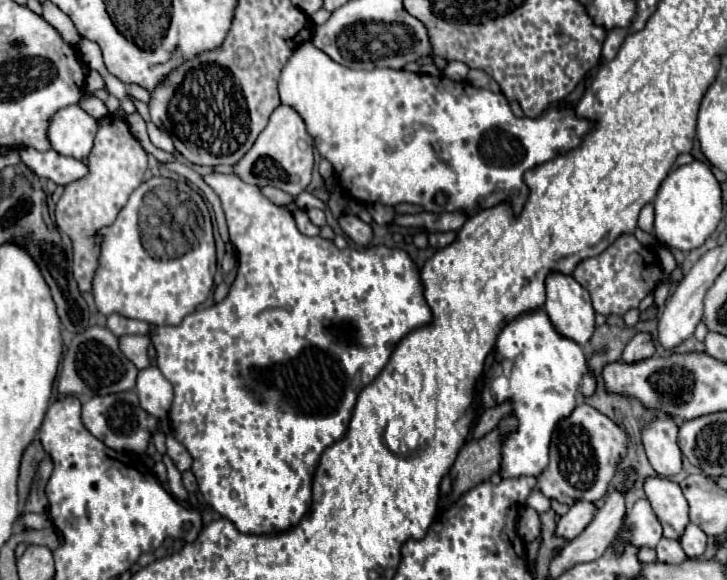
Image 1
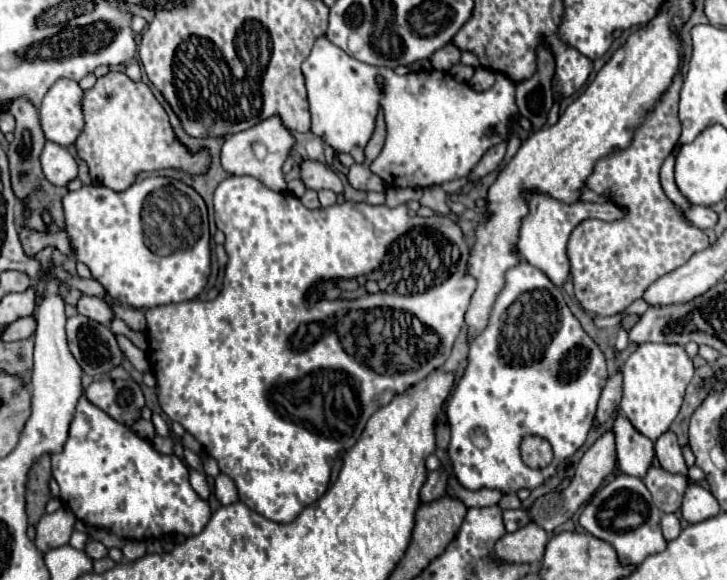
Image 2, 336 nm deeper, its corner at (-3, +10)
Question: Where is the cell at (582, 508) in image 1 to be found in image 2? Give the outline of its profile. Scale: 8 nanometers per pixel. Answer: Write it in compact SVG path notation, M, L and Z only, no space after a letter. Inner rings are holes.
M527 524L517 532L505 534L495 544L495 556L503 562L537 564L545 554L545 544L549 542L549 538L549 532L537 528L537 524Z

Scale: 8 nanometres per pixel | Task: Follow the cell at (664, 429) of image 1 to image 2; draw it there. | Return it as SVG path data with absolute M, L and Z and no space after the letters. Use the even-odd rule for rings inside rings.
M667 430L665 434L661 434L661 436L655 440L655 454L657 454L659 464L661 464L667 472L673 472L673 474L677 474L677 472L679 472L679 474L685 474L685 472L687 472L683 454L681 454L681 446L679 446L679 440L677 440L675 432Z

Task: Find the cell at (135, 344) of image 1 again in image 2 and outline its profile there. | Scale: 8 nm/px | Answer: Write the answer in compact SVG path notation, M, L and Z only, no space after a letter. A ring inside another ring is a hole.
M81 296L79 304L77 304L77 310L79 310L83 316L87 316L87 318L97 320L99 324L109 326L109 324L113 322L113 312L111 312L111 308L107 306L107 302L101 300L101 298Z

